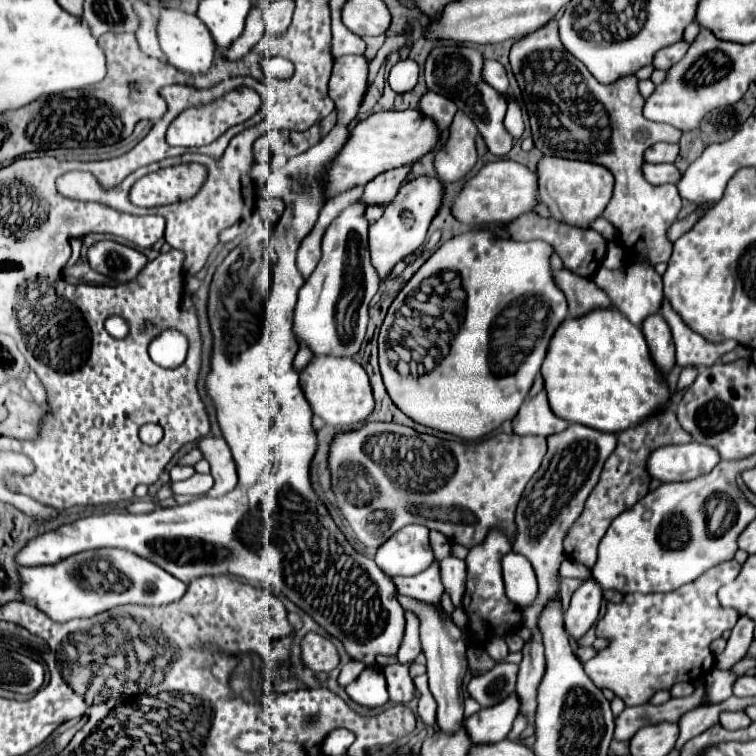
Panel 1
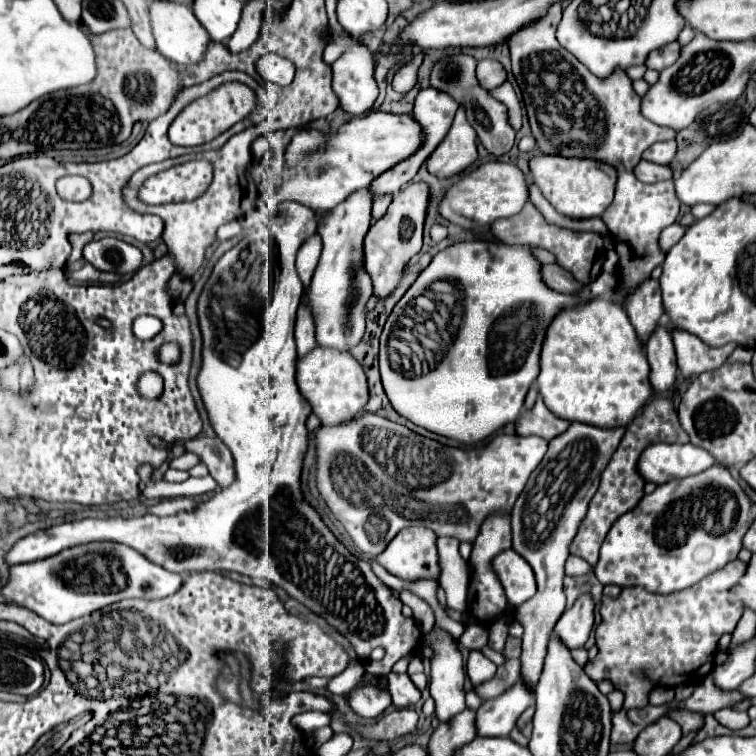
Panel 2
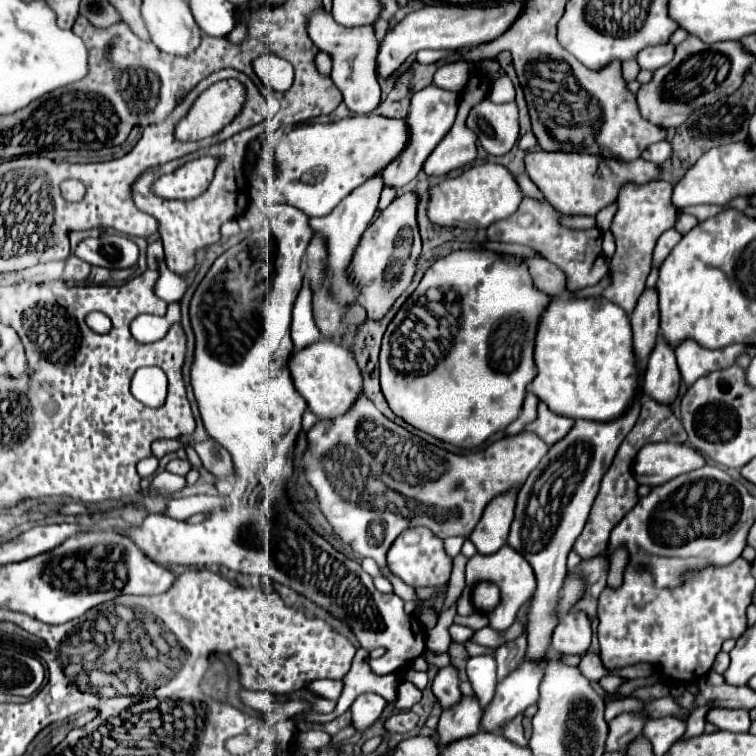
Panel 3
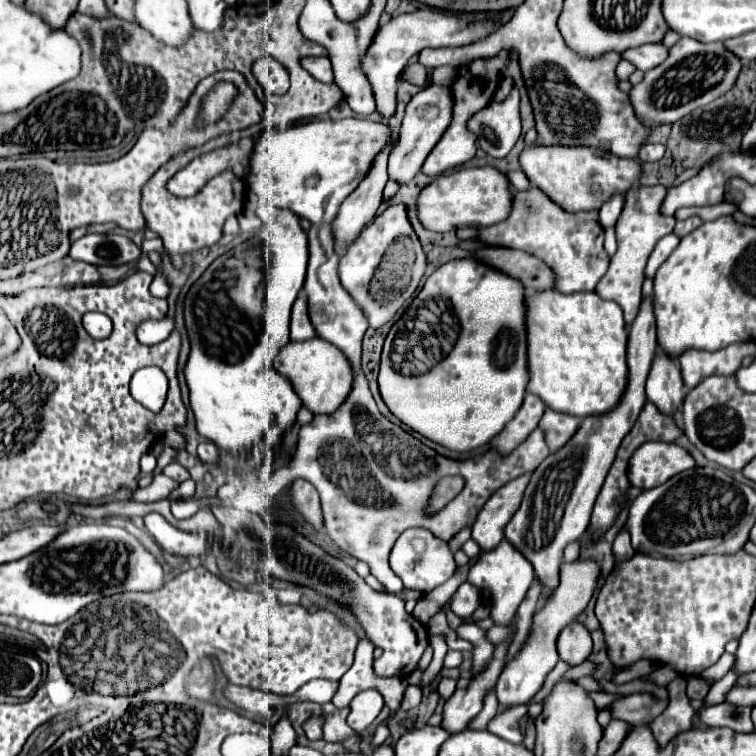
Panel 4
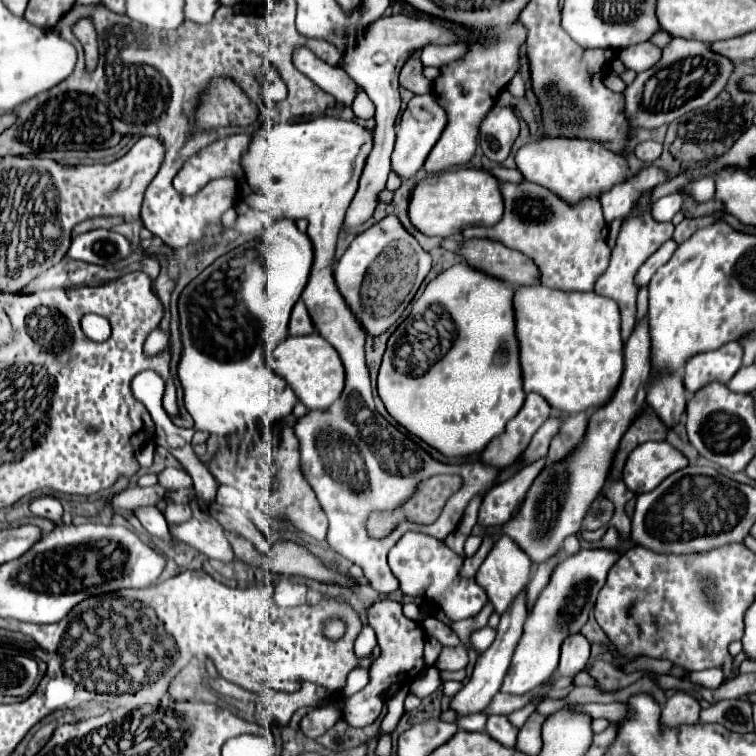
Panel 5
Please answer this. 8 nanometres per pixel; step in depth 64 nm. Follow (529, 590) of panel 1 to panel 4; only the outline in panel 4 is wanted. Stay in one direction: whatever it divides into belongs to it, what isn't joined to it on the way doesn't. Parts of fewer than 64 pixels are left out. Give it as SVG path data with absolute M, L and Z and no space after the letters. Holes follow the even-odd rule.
M502 540L496 548L482 552L478 562L470 568L470 574L468 574L470 584L474 584L476 588L482 588L482 590L488 590L490 602L492 602L490 618L502 626L512 622L512 618L520 606L520 600L524 600L528 588L532 586L532 580L534 580L532 564L508 540Z

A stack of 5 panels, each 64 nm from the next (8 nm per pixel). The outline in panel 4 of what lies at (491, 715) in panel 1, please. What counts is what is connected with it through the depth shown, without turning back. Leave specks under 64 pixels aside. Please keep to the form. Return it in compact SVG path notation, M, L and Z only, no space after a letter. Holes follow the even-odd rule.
M578 558L576 562L564 562L560 566L560 584L550 592L550 596L544 600L542 608L532 616L532 628L528 636L528 644L524 644L518 654L508 662L504 672L498 678L496 684L496 694L498 694L498 712L504 712L506 708L526 704L544 684L548 672L556 666L558 662L558 652L556 652L556 640L558 634L572 624L574 620L580 618L580 614L586 610L588 602L594 596L594 590L600 580L600 570L602 564L592 558Z

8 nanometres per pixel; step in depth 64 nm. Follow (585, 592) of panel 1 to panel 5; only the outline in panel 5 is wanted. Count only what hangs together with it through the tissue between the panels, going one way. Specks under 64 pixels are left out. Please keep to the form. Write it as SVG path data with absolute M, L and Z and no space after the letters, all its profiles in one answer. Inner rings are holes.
M582 634L568 636L568 640L564 640L564 644L562 644L558 674L576 676L578 672L584 670L588 658L590 658L590 642Z

